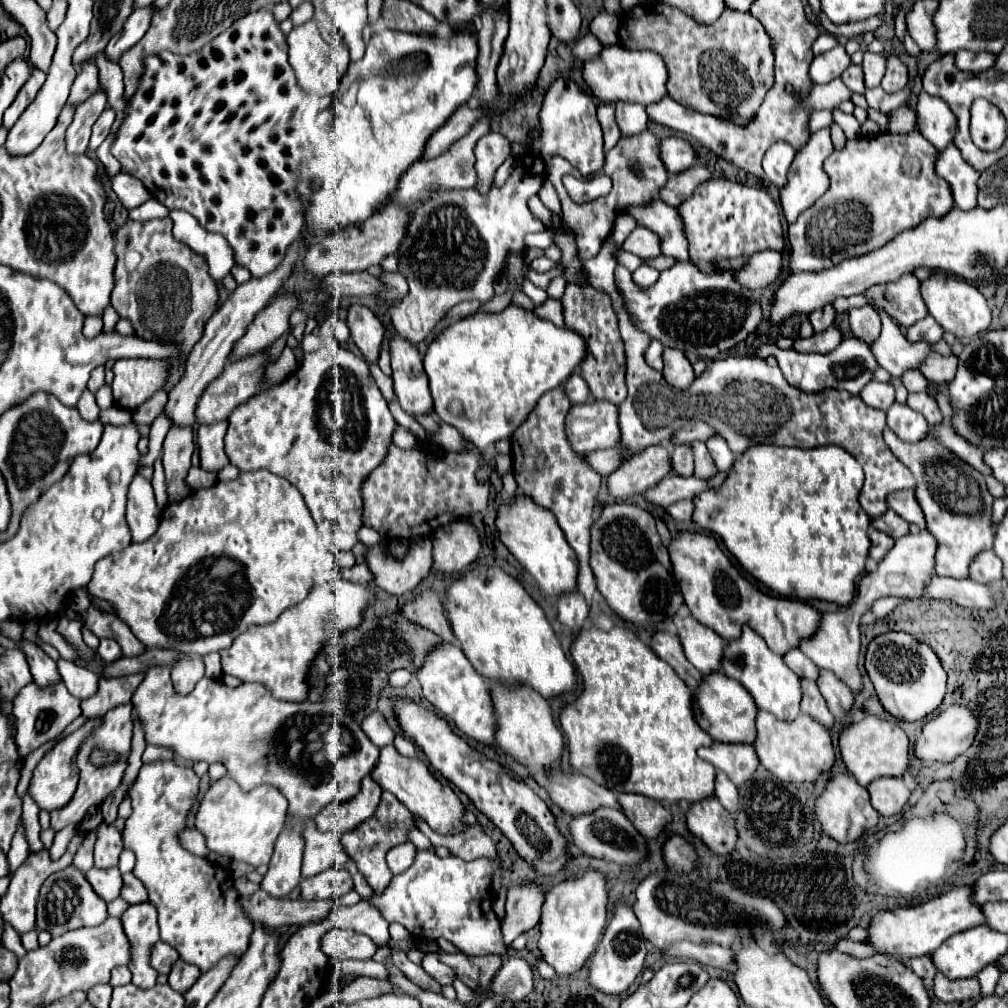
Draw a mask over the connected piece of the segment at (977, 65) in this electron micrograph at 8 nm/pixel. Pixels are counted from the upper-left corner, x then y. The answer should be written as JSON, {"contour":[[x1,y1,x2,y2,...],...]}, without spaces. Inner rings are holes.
{"contour":[[959,49,955,53,955,63,961,71,985,71,985,69,993,69,997,61,995,53,989,51,981,51,981,53,973,53,967,49]]}

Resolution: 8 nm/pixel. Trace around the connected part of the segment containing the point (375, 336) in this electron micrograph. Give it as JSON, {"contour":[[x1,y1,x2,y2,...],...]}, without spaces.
{"contour":[[349,307,347,323,355,345,361,349,365,361,375,361,381,349,385,327,369,307]]}

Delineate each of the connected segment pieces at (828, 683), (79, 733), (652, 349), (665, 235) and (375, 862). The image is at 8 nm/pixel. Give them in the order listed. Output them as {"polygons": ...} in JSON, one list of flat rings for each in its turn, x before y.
{"polygons":[[[819,669,817,687,823,693,823,697,827,699,827,707,831,709,835,719,841,719,845,715,845,711,849,711,849,707,853,705,853,691,831,671]],[[101,717,89,719,81,729,77,729,77,731,71,733,71,735,67,735,61,743,57,743,57,745,37,763,37,767,35,767,35,771,33,771,33,779,31,779,29,791,31,791,31,797,35,799,35,803,37,803,41,809,45,809,45,811,55,811,55,809,65,807,65,805,71,801,71,797,73,797,73,793,75,793,75,789,77,789,77,779,79,779,79,777,77,777,79,771,77,771,77,767,75,767,77,747,79,747,79,743,81,743,99,723,101,723]],[[653,339,651,345,649,345,649,349,647,349,647,353,645,353,647,363,649,363,653,369,657,369,657,371,663,369,663,351,665,351,663,343,659,343,657,339]],[[659,199,651,207,631,207,629,215,637,219,637,225,651,227,663,239,663,255,673,255,679,261,689,259,689,241,683,229,683,219,677,207,669,207]],[[385,791,383,799,379,803,379,811,371,819,367,819,367,823,361,823,355,831,347,831,347,835,343,835,343,847,349,855,349,859,353,859,357,863,357,871,367,879,367,883,373,887,375,895,381,895,393,877,385,863,387,851,391,851,399,843,409,841,409,831,413,827,415,827,415,817,407,811,407,807,403,807,403,803,399,803,395,799,395,795]]]}

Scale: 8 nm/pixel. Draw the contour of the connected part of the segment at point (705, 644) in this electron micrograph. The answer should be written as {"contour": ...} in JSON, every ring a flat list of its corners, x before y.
{"contour":[[677,615,673,623,677,627,679,641,683,645,687,661,695,665,703,675,717,671,725,641,713,629,701,625,693,615]]}

